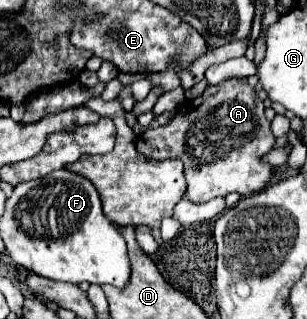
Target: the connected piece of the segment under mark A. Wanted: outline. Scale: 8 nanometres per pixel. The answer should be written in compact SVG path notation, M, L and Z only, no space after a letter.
M230 77L220 81L218 85L208 85L206 91L194 99L194 107L178 111L170 123L158 129L148 129L136 139L136 147L142 155L150 159L170 159L178 157L184 163L184 175L188 181L186 199L194 203L204 203L214 197L224 197L232 191L242 197L258 193L276 173L276 167L262 163L262 157L272 151L276 145L276 137L270 131L270 121L264 117L264 103L256 95L254 87L248 85L246 77Z

